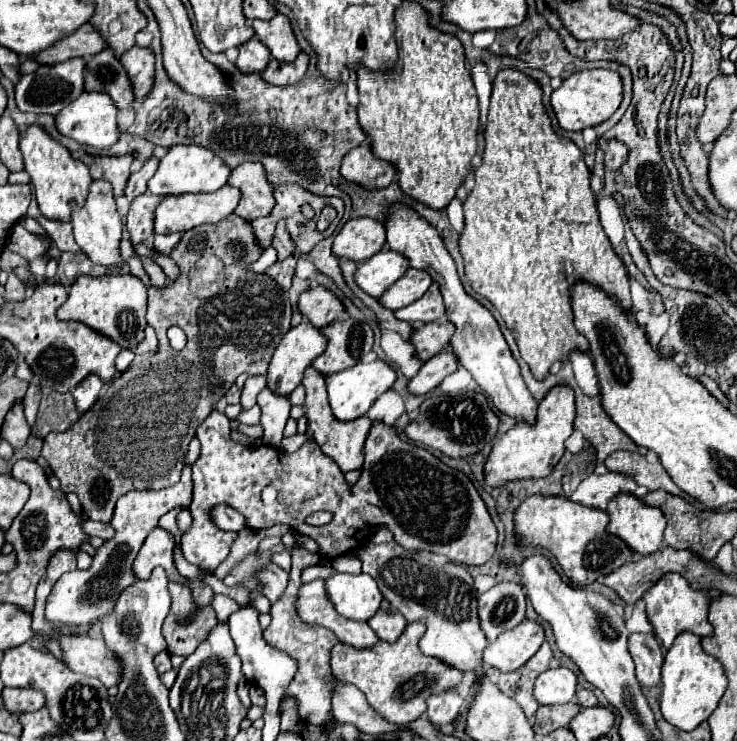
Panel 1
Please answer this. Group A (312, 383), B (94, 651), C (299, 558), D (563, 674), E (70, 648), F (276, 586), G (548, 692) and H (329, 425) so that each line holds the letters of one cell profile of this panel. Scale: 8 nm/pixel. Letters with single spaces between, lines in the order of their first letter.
A H
B E
C
D G
F

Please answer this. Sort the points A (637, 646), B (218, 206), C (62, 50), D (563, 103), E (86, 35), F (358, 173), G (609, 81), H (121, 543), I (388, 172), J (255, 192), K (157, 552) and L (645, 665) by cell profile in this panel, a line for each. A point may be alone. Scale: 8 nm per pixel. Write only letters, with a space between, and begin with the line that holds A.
A L
B
C E
D G
F I
H
J
K

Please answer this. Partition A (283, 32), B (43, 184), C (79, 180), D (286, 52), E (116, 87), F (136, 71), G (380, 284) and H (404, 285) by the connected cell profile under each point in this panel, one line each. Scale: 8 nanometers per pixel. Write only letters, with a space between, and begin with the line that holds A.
A D
B C
E
F
G
H

